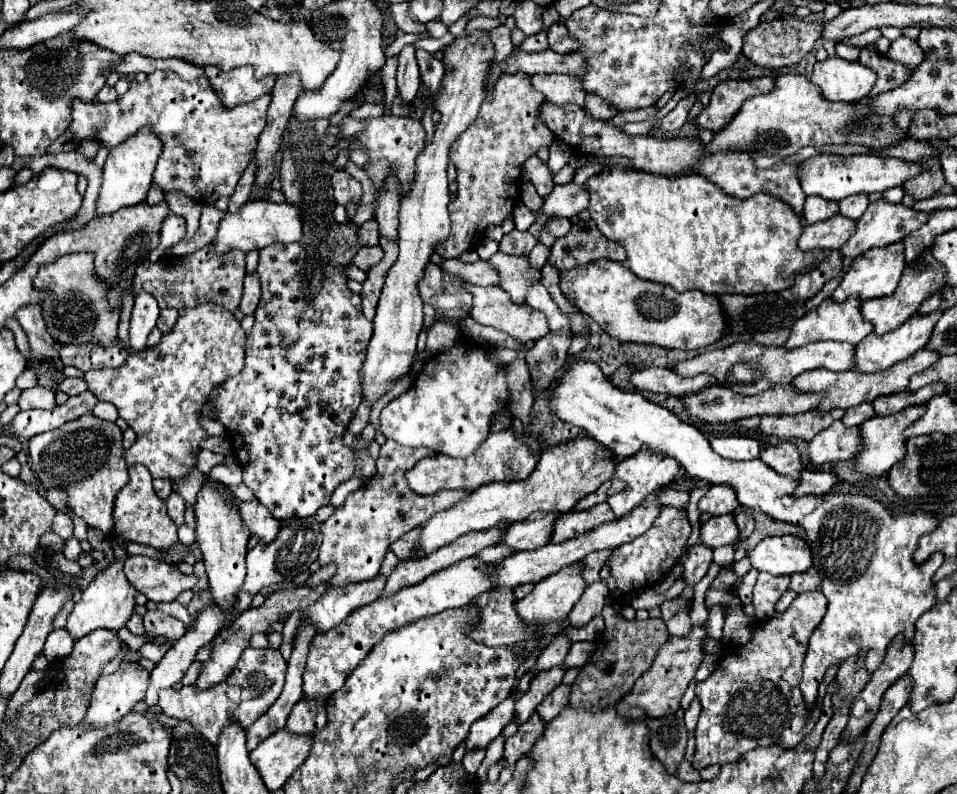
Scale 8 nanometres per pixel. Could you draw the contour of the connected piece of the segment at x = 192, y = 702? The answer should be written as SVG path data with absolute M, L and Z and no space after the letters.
M245 649L237 667L233 669L225 683L219 683L205 691L199 691L193 685L181 687L179 691L163 689L159 693L159 705L163 713L167 713L169 717L191 721L193 727L215 745L221 729L229 725L233 719L237 719L241 727L247 729L277 701L283 689L285 671L287 663L281 657L279 649Z

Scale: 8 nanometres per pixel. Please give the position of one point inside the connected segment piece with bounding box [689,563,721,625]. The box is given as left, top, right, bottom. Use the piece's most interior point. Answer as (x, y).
(698, 614)

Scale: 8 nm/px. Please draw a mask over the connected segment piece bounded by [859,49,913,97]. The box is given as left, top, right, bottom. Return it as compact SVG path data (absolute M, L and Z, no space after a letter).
M861 49L859 63L877 73L877 83L869 93L871 97L877 97L877 91L891 91L891 89L899 87L913 73L913 69L909 69L907 65L903 65L899 61L891 61L889 57L881 55L879 51L869 51L869 49Z

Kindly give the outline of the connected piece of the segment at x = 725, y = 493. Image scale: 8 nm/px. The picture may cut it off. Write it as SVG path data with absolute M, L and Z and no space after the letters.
M711 487L699 501L699 513L709 515L733 513L735 507L739 507L739 501L735 497L735 491L731 491L731 487Z

